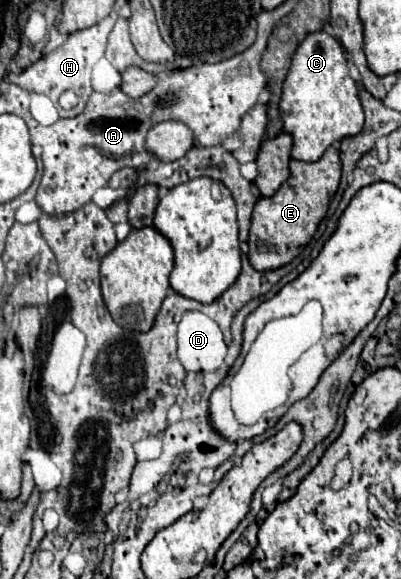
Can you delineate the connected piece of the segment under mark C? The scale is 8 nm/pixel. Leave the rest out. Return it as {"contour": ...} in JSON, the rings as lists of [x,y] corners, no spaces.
{"contour":[[[310,33],[296,49],[284,81],[280,119],[282,131],[290,133],[294,139],[290,155],[298,161],[316,161],[332,143],[362,131],[364,111],[356,83],[350,77],[342,45],[328,33]]]}

